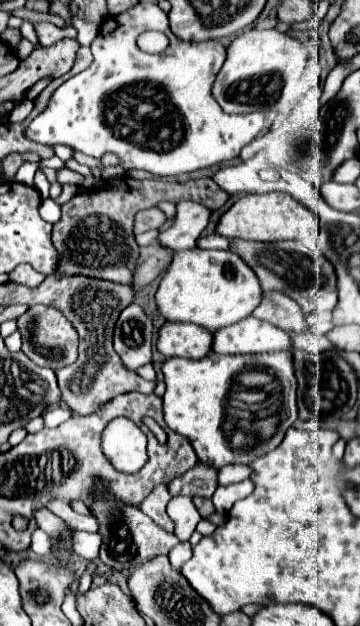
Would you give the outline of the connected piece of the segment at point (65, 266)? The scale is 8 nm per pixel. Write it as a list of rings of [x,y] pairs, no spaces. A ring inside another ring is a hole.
[[[120,177],[110,181],[108,191],[90,191],[78,193],[68,203],[62,205],[62,219],[54,225],[52,241],[60,253],[60,275],[86,275],[98,277],[114,283],[132,285],[132,277],[136,271],[136,257],[140,253],[140,245],[134,239],[132,223],[134,215],[142,209],[152,207],[158,201],[190,199],[210,207],[212,211],[222,207],[228,195],[214,183],[210,177],[194,179],[186,183],[166,183],[166,181],[136,181],[130,177]]]

